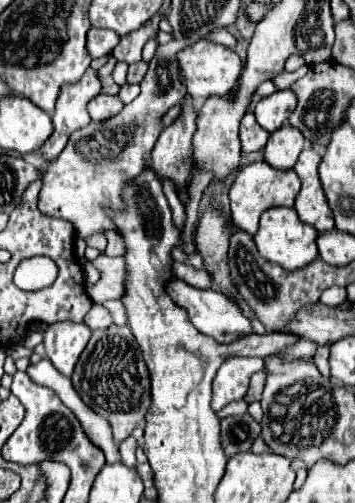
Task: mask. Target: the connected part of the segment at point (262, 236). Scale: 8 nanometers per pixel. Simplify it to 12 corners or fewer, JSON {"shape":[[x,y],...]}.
{"shape":[[267,209],[259,253],[297,271],[319,257],[319,233],[295,209]]}

